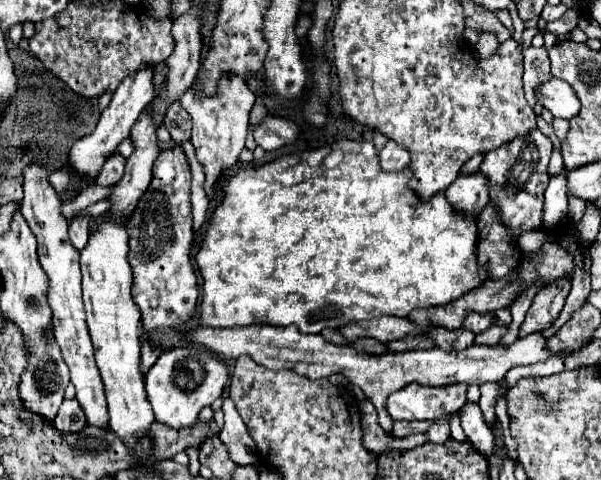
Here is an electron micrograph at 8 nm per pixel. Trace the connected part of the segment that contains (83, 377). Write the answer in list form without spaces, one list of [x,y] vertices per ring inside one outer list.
[[[33,163],[23,175],[25,197],[21,201],[21,213],[37,237],[37,255],[43,271],[49,277],[47,301],[53,311],[55,343],[59,345],[63,359],[71,371],[71,383],[77,389],[77,401],[81,403],[87,423],[99,429],[109,427],[109,411],[105,401],[105,389],[101,385],[101,375],[93,359],[93,343],[85,325],[85,309],[81,301],[81,271],[79,271],[79,251],[73,247],[67,235],[67,219],[61,215],[61,201],[55,189],[47,181],[47,171],[41,163]]]

